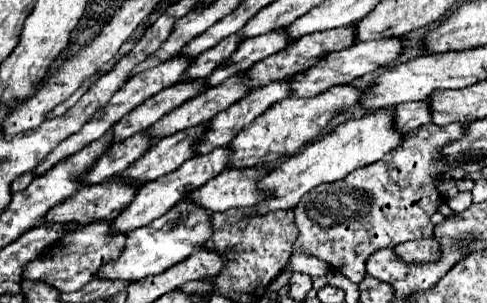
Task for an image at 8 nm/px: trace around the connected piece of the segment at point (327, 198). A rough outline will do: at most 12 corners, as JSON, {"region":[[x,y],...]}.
{"region":[[429,123],[381,161],[311,189],[293,249],[359,285],[375,251],[433,237]]}

